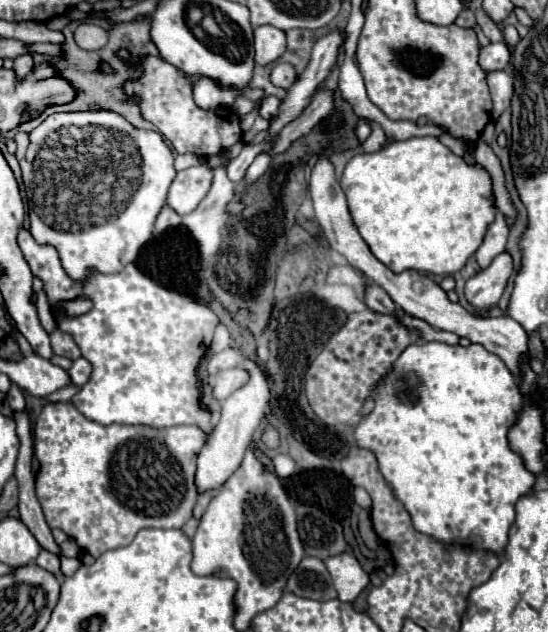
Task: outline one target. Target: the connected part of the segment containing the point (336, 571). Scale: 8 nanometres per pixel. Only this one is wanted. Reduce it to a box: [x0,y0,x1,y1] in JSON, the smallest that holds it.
[325,553,369,603]

